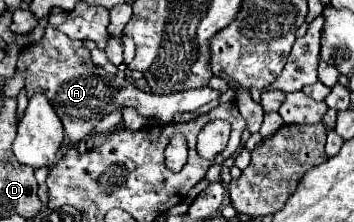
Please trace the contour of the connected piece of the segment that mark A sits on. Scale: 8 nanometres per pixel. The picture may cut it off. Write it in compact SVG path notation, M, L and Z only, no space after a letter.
M47 27L41 41L21 51L19 61L17 61L17 71L25 71L25 87L27 87L29 97L35 93L43 93L51 99L65 127L65 133L73 143L91 135L97 121L109 115L111 111L117 111L119 107L133 107L143 117L153 117L153 119L159 119L161 123L171 123L173 115L195 113L199 107L207 105L213 99L219 99L221 95L219 91L211 87L187 89L187 91L177 91L169 95L143 93L137 87L133 87L125 77L109 75L105 73L105 69L95 67L83 43L69 39L55 27Z

